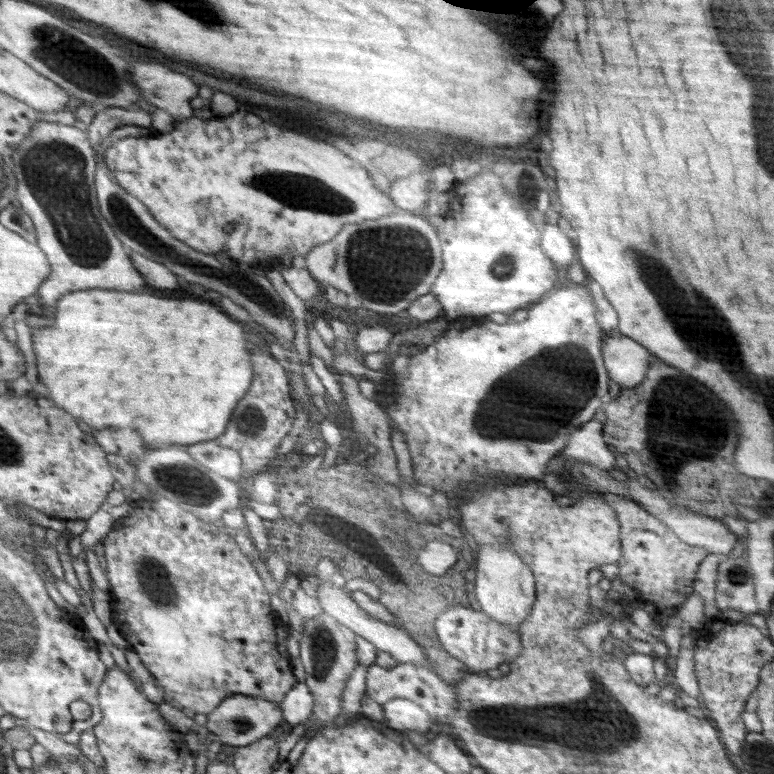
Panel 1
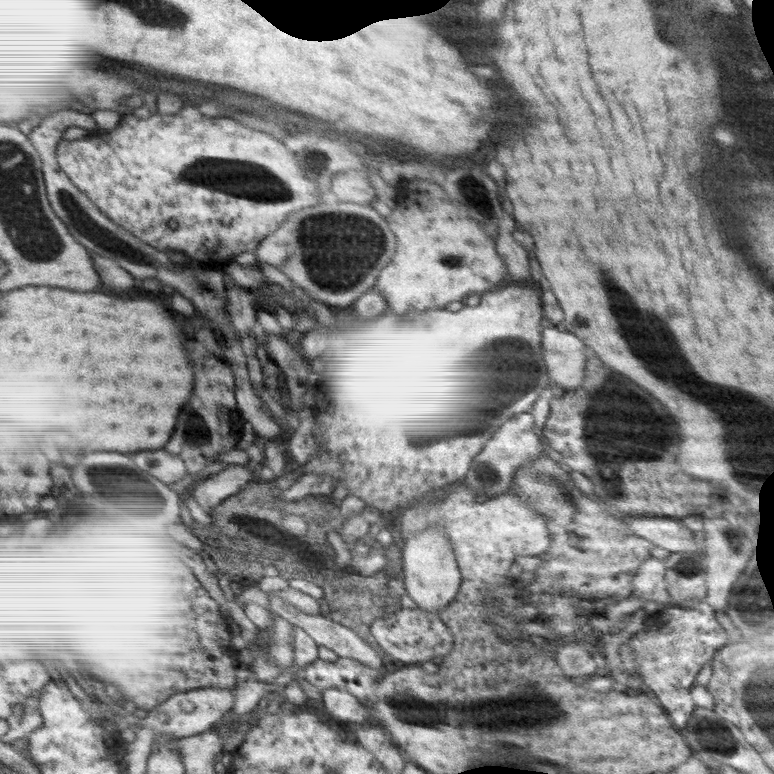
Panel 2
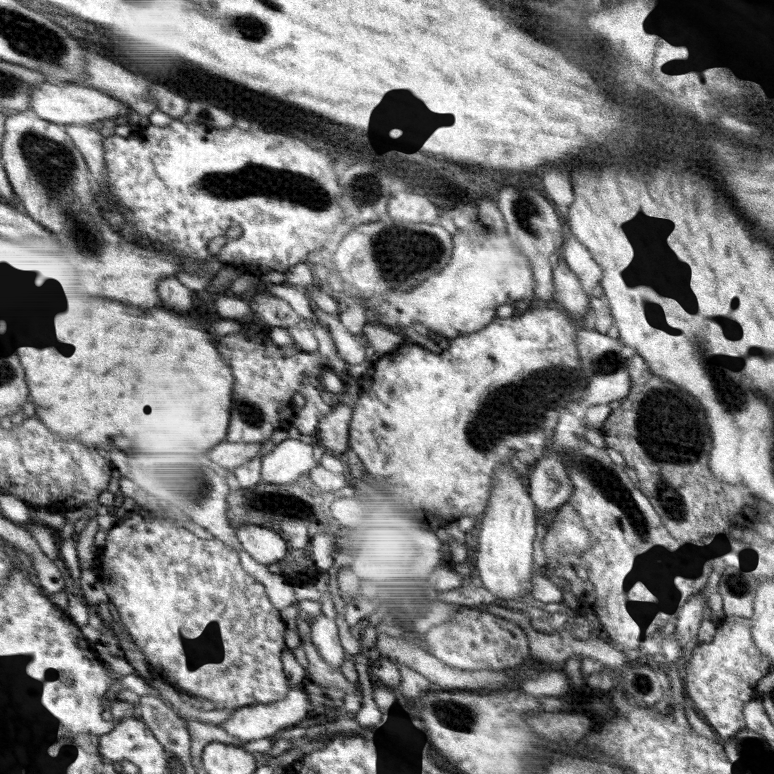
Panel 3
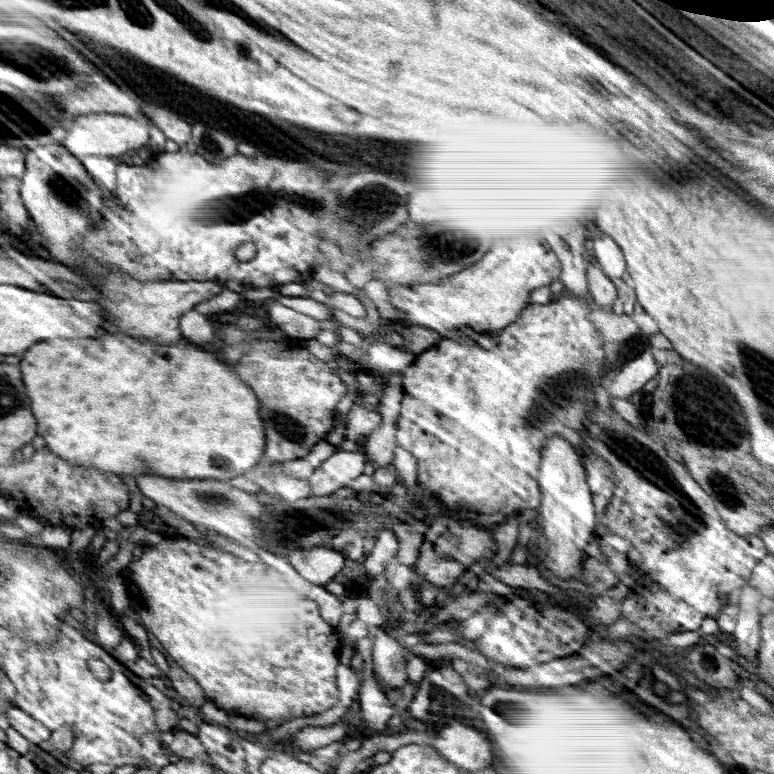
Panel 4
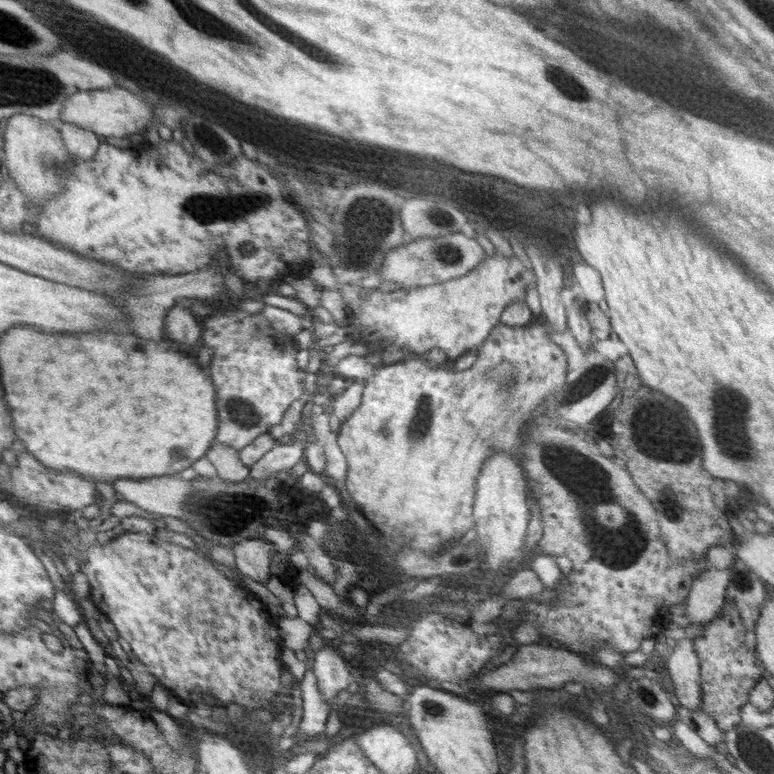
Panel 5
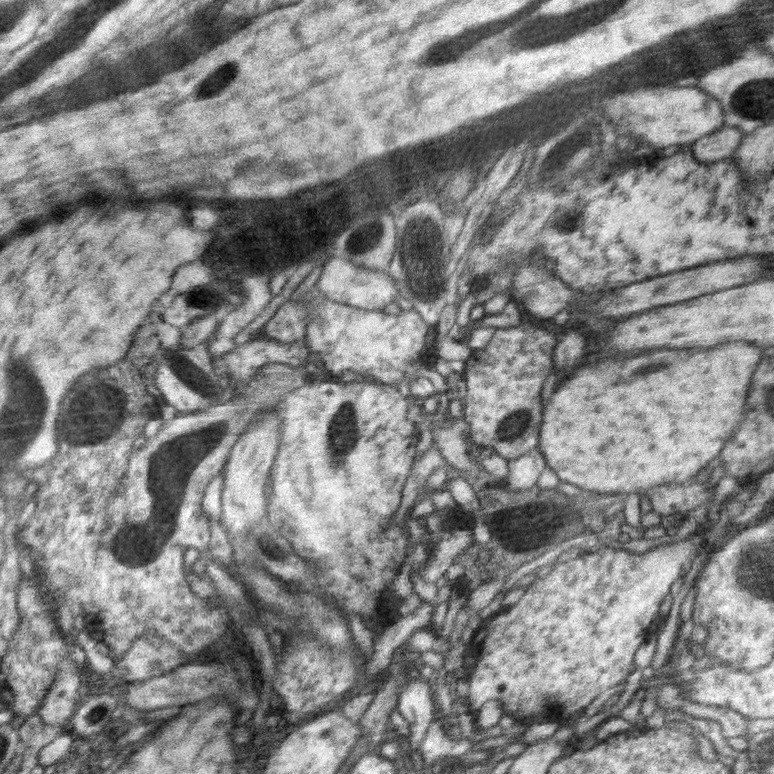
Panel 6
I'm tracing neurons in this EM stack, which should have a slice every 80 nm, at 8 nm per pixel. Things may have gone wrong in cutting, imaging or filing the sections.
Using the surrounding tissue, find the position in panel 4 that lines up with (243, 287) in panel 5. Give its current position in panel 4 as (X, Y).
(248, 290)

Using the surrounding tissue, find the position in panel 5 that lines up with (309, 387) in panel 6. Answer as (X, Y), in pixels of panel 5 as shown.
(470, 381)

